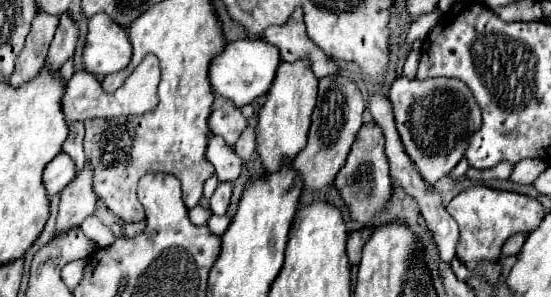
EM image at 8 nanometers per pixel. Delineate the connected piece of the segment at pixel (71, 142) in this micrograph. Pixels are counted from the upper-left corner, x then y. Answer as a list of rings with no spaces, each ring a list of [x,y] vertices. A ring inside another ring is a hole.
[[[78,122],[78,124],[68,124],[68,128],[70,128],[70,134],[68,134],[68,140],[64,144],[64,152],[76,162],[76,168],[80,170],[86,164],[86,156],[82,150],[84,126],[82,126],[82,122]]]

